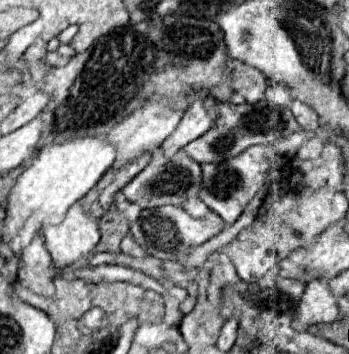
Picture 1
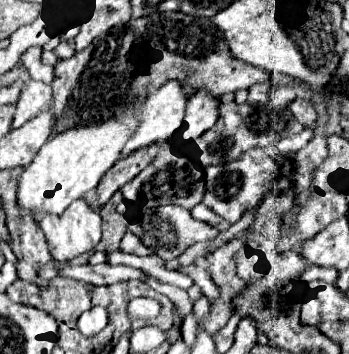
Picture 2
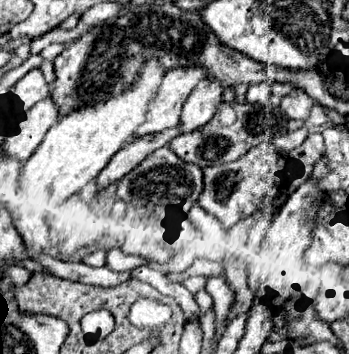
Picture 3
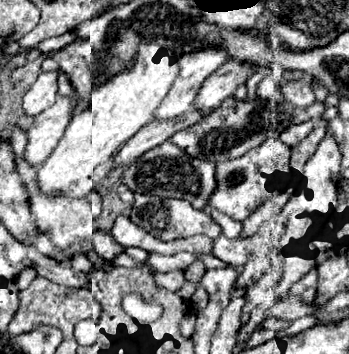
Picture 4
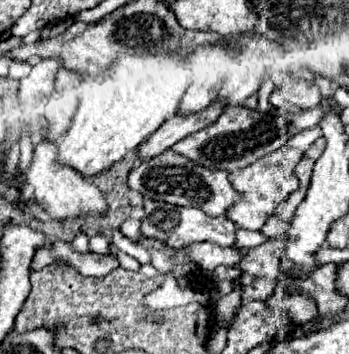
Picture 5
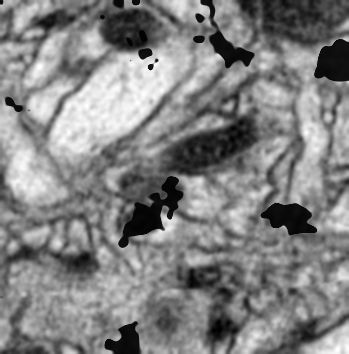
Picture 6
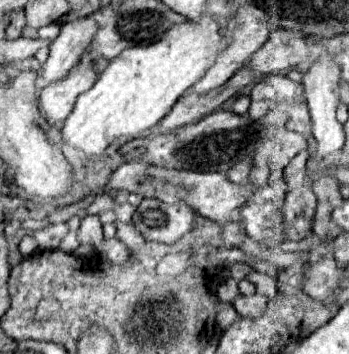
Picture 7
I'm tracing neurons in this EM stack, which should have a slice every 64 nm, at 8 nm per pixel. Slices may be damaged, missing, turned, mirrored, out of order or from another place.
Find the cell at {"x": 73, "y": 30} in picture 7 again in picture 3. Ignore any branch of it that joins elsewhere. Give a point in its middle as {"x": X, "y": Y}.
{"x": 32, "y": 88}

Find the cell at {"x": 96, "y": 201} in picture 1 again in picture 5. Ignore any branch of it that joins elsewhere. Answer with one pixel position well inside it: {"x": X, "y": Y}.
{"x": 180, "y": 127}

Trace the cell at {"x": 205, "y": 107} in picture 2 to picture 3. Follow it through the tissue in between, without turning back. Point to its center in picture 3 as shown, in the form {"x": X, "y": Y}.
{"x": 198, "y": 111}

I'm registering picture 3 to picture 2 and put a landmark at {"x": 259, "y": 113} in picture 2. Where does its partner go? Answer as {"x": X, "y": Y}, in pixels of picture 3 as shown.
{"x": 253, "y": 111}

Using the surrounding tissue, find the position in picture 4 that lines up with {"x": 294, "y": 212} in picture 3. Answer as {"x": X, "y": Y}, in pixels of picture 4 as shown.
{"x": 299, "y": 205}

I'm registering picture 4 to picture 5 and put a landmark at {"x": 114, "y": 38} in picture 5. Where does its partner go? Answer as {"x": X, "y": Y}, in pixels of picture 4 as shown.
{"x": 122, "y": 27}

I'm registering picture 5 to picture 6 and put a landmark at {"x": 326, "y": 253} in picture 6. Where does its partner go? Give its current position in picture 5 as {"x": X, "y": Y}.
{"x": 348, "y": 250}

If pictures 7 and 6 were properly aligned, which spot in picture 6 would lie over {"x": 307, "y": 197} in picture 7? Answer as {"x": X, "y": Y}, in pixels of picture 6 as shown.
{"x": 293, "y": 198}

